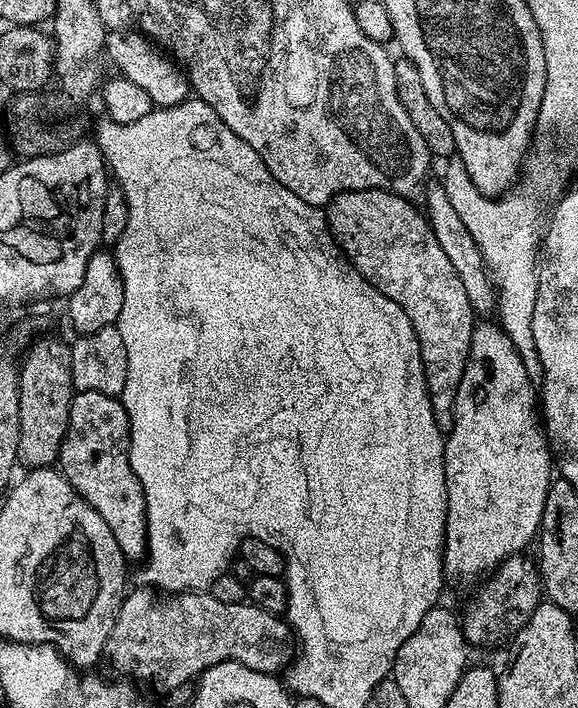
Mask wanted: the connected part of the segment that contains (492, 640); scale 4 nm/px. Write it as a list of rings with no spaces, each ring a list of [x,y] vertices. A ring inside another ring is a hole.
[[[517,554],[503,560],[479,585],[481,588],[465,606],[462,623],[469,645],[496,644],[507,636],[508,639],[515,637],[523,624],[532,617],[536,607],[542,603],[542,585],[537,565],[533,561],[531,564],[530,561],[523,560],[524,558],[523,555]]]

